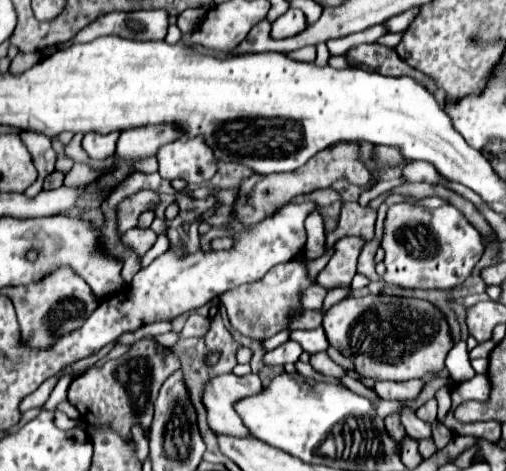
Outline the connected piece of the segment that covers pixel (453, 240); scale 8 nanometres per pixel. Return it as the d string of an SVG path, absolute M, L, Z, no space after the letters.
M401 202L389 208L385 218L385 234L381 242L385 250L385 274L387 284L401 288L453 288L465 282L473 266L483 254L481 234L465 220L465 216L453 206L441 206L437 210L421 210L411 202Z

